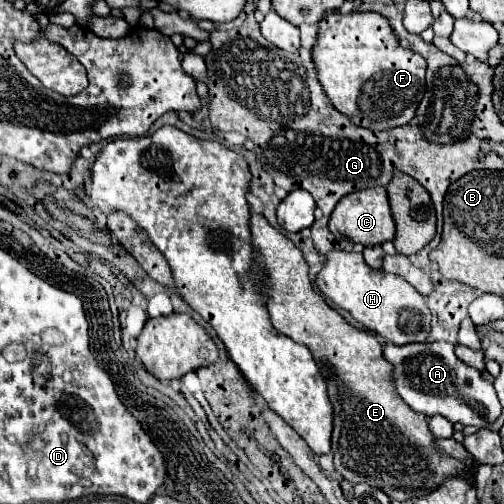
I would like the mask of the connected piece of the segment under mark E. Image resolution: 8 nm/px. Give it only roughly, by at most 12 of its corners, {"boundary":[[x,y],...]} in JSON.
{"boundary":[[252,213],[272,325],[334,405],[334,469],[418,499],[466,465],[394,391],[382,345],[314,291],[298,247]]}

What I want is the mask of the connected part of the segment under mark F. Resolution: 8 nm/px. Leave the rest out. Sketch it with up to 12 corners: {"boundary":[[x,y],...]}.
{"boundary":[[328,11],[312,59],[352,123],[406,125],[424,57],[380,13]]}

